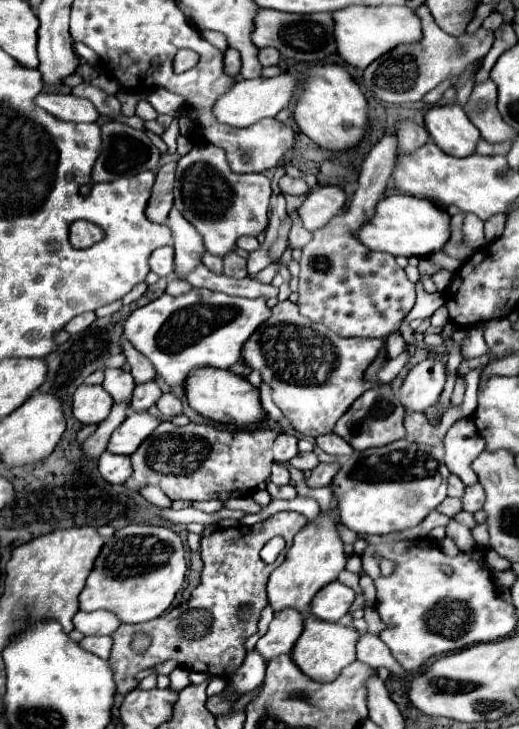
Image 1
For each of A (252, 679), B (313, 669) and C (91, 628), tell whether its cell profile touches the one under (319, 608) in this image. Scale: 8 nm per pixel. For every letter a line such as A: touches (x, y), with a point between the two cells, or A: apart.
A: apart
B: touches (321, 619)
C: apart

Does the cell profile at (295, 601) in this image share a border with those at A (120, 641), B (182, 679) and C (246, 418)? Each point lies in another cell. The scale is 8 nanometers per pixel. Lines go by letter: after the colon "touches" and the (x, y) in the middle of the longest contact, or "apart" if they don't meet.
A: touches (281, 560)
B: apart
C: apart

